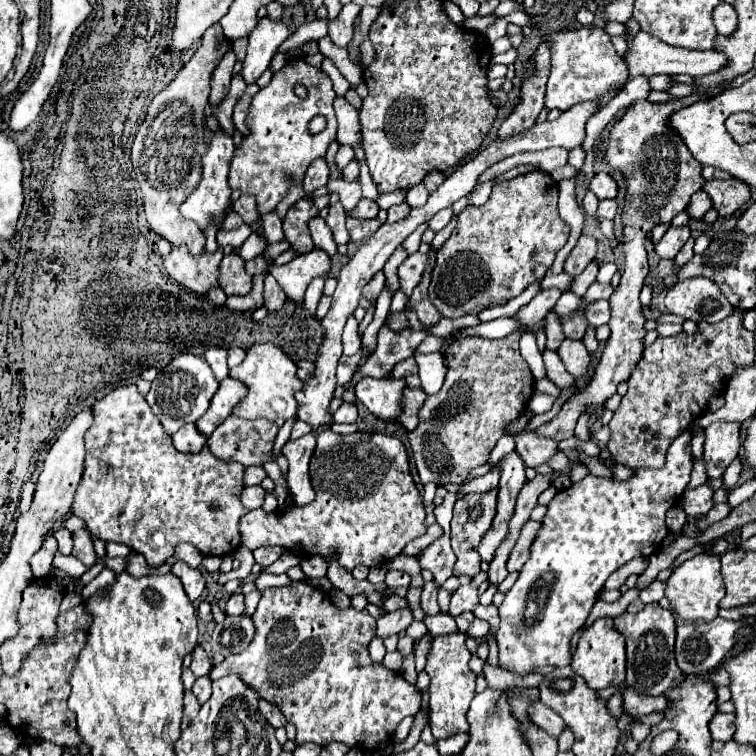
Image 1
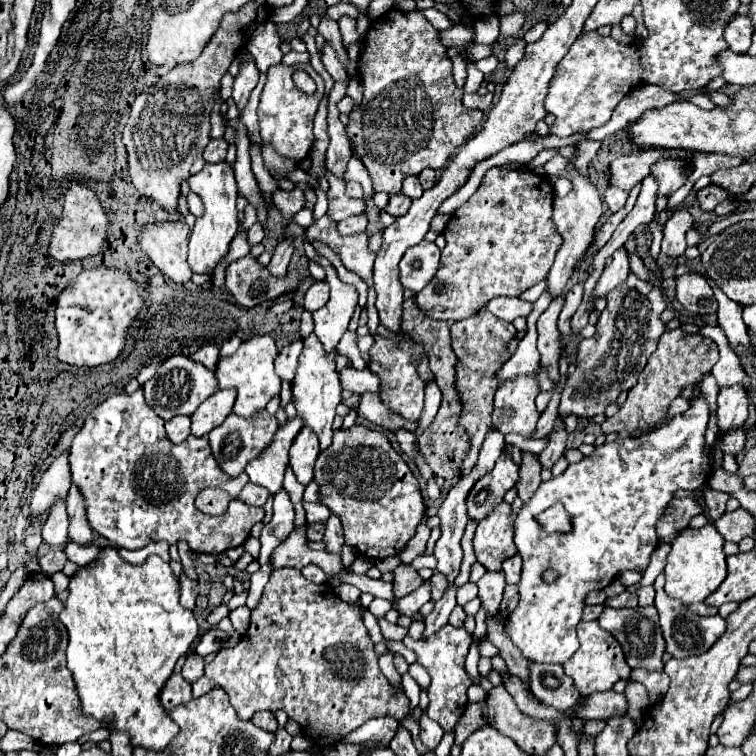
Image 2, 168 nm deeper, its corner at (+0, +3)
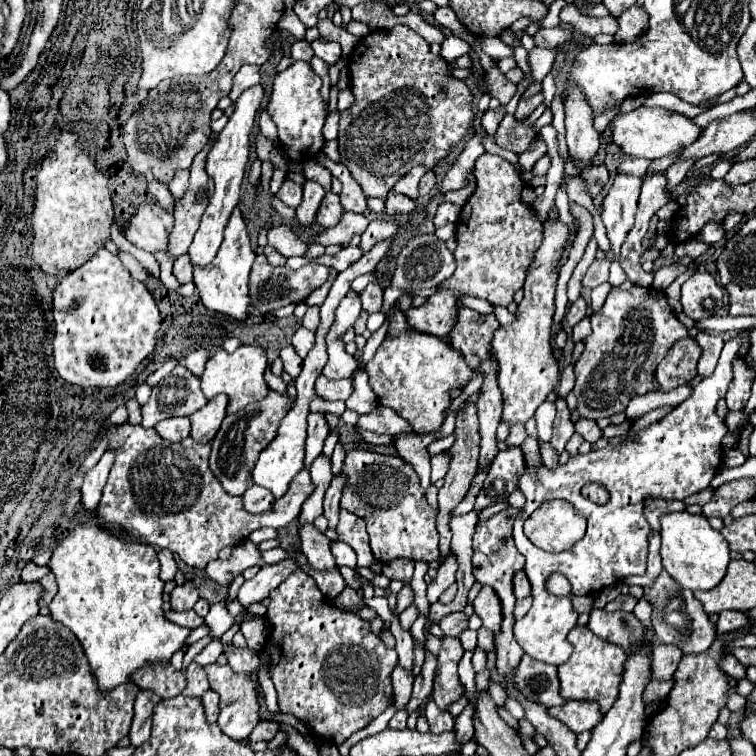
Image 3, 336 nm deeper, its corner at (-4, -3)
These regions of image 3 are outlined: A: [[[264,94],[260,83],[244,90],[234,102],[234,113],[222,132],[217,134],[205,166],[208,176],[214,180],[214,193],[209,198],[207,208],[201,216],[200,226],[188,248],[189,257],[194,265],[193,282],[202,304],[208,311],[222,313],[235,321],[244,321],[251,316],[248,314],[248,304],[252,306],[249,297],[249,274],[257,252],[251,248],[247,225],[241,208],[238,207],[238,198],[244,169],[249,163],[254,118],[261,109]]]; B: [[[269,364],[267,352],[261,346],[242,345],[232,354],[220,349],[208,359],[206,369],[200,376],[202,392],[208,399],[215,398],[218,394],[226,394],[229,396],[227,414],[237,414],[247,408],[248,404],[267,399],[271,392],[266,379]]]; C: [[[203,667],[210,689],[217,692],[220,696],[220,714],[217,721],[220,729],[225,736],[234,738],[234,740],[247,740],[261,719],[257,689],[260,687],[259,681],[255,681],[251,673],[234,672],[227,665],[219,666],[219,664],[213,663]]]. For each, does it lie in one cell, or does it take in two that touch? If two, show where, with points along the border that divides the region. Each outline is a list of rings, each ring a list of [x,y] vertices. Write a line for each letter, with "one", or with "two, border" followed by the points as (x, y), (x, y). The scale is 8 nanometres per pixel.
A: two, border (237, 204), (224, 225), (215, 255), (206, 264), (194, 266)
B: one
C: one

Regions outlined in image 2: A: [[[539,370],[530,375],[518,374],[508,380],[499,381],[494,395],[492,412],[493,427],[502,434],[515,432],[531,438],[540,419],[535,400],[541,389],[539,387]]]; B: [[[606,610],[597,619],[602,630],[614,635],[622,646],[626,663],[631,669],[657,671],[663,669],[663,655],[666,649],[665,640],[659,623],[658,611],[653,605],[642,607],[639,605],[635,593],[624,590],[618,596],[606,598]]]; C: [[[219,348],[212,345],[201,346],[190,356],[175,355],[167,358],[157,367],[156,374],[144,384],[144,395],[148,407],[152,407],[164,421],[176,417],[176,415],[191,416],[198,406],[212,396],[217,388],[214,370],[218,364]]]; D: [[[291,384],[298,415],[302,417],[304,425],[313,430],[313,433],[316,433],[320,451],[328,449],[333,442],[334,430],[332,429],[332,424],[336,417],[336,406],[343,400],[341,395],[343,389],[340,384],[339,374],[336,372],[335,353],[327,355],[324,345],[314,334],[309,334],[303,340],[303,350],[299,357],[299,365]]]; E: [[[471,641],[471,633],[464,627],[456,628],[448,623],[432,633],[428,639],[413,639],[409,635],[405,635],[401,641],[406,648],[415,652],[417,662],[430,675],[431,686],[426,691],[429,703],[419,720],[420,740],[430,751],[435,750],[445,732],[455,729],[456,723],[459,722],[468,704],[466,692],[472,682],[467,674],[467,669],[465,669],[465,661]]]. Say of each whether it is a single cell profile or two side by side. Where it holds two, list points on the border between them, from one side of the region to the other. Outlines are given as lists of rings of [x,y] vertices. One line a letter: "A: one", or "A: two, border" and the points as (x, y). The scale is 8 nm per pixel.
A: one
B: two, border (639, 605), (635, 607), (606, 608)
C: two, border (188, 357), (203, 363), (213, 371)
D: one
E: two, border (424, 712), (435, 721), (445, 731)

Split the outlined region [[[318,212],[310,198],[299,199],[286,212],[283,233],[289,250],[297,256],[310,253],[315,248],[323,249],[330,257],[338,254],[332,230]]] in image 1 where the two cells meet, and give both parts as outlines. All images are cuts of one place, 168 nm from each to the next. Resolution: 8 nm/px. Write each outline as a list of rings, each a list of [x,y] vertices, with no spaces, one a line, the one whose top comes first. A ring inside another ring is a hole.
[[[310,198],[299,199],[286,212],[283,233],[289,243],[289,250],[295,252],[297,256],[305,255],[315,249],[309,233],[309,222],[319,217],[318,212],[319,209],[314,206]]]
[[[321,216],[315,217],[309,222],[309,233],[311,233],[315,248],[323,249],[330,257],[338,254],[337,243],[334,241],[333,233]]]

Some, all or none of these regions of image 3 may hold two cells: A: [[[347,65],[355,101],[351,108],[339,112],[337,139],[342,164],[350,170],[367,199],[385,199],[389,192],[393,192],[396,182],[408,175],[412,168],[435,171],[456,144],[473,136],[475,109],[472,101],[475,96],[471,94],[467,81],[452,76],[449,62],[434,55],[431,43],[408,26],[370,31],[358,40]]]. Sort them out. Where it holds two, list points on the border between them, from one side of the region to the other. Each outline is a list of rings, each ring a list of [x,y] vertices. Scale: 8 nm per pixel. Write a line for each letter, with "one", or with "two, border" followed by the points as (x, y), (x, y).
A: one

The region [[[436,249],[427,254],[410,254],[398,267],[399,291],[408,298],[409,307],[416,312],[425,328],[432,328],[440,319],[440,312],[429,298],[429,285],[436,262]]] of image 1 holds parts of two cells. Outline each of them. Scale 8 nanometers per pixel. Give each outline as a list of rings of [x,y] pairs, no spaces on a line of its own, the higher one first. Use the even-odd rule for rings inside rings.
[[[430,249],[427,254],[427,266],[424,268],[423,277],[419,285],[413,290],[411,298],[408,299],[408,305],[416,312],[421,324],[424,324],[425,328],[430,329],[440,321],[441,316],[429,298],[429,285],[432,270],[435,267],[437,251],[436,249]]]
[[[420,252],[410,254],[398,267],[399,291],[403,291],[408,299],[411,298],[413,290],[423,277],[424,268],[427,266],[427,257],[428,254]]]

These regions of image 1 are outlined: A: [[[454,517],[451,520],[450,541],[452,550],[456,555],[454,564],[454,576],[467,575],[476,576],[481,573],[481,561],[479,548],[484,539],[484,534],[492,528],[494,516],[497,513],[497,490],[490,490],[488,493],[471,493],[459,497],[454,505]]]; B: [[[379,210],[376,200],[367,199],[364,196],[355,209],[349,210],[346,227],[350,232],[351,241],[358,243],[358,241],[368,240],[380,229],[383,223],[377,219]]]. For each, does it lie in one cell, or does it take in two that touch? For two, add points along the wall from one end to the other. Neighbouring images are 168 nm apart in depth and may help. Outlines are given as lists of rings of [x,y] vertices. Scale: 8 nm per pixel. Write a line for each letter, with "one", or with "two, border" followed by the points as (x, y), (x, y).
A: one
B: two, border (348, 216), (365, 219), (376, 218)

